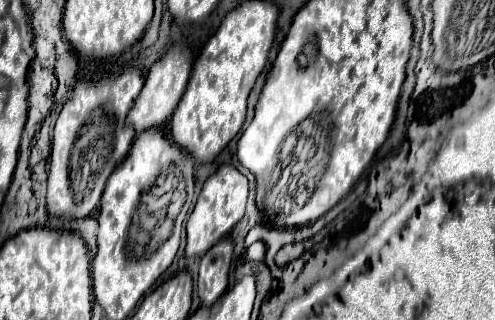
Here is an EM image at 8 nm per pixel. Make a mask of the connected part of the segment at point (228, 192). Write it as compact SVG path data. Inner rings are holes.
M222 165L212 177L208 177L196 201L196 207L186 223L188 233L186 257L202 257L210 249L210 245L226 237L234 229L234 225L244 217L246 199L248 199L248 179L234 165Z

